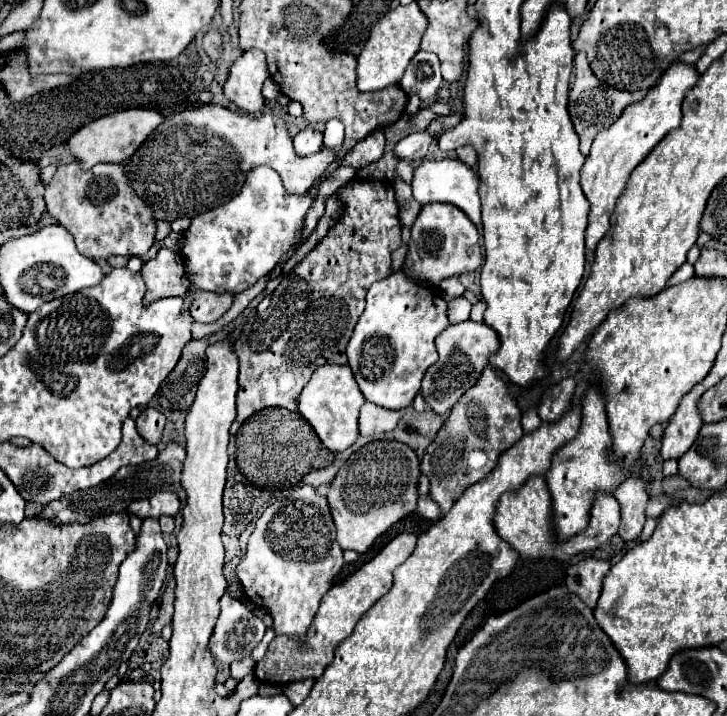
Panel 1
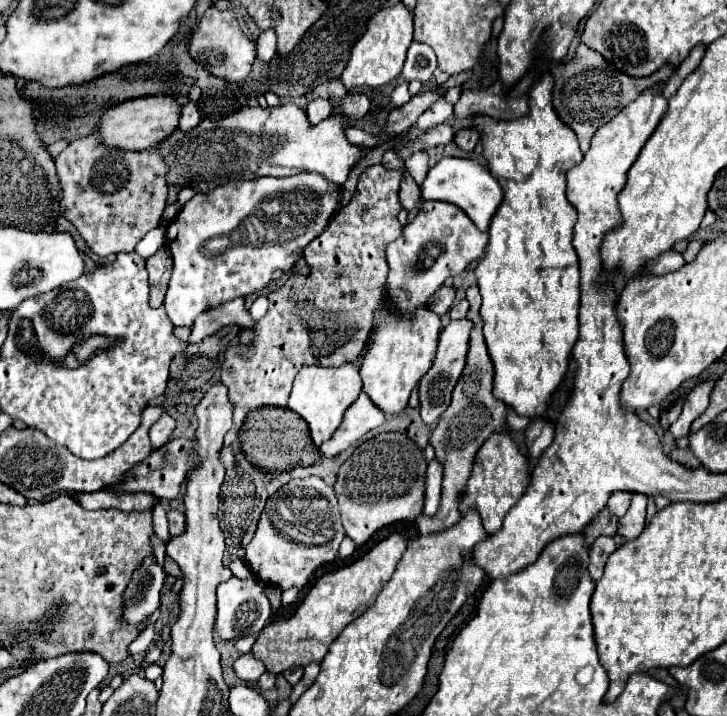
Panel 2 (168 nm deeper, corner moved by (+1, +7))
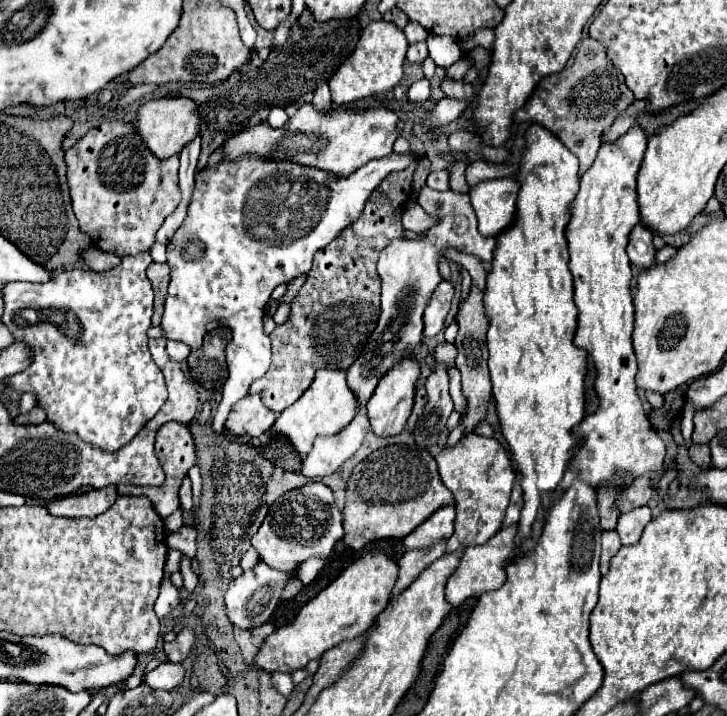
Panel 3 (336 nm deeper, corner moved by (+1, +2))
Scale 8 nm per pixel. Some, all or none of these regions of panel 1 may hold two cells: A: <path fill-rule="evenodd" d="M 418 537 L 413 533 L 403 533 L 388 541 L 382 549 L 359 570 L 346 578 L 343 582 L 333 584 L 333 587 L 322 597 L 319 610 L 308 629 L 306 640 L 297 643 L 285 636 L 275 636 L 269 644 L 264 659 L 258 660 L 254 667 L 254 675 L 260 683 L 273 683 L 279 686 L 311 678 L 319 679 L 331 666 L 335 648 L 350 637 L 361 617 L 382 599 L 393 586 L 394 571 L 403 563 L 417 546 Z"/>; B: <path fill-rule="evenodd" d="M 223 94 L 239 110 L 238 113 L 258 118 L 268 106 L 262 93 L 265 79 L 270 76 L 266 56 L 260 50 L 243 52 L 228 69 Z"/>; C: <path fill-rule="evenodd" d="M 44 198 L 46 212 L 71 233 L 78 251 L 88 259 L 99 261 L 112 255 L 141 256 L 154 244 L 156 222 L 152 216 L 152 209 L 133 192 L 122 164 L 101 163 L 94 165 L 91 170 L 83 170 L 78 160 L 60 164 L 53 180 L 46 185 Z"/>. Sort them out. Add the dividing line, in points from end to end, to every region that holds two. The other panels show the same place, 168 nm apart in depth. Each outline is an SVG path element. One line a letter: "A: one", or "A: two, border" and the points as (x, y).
A: one
B: one
C: one

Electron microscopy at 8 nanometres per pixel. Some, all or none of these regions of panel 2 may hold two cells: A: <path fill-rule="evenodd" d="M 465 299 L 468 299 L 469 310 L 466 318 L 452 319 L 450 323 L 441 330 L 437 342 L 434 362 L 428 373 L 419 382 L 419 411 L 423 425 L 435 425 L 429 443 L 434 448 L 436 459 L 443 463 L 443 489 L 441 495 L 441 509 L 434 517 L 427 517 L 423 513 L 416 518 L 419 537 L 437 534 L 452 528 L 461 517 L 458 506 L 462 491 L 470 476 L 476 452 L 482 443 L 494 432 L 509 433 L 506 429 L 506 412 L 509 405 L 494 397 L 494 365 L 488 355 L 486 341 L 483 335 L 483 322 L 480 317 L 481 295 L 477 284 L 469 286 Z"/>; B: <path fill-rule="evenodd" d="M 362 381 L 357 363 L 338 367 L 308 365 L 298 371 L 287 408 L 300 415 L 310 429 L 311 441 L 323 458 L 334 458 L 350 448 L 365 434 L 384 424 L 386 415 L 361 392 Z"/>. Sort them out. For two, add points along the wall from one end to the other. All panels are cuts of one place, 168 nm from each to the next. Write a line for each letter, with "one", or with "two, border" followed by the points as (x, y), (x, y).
A: two, border (466, 317), (471, 326), (465, 364), (453, 387), (450, 402), (436, 425)
B: two, border (361, 392), (345, 410), (336, 429), (319, 447)

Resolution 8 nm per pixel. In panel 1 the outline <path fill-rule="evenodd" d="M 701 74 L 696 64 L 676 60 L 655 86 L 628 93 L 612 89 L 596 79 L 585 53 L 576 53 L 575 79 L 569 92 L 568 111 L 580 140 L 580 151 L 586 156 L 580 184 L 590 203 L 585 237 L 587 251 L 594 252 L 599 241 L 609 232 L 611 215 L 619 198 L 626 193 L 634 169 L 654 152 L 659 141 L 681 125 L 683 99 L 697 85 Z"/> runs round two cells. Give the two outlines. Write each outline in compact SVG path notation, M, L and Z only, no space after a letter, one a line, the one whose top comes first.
M583 52L576 53L573 76L575 79L569 92L568 111L580 140L580 151L586 156L596 135L603 129L610 127L620 117L621 112L627 105L640 101L648 90L628 93L612 89L610 85L603 84L593 75L587 56Z
M676 60L665 70L658 83L648 89L640 101L627 105L610 127L596 135L586 155L580 178L581 188L590 203L585 237L587 251L594 252L599 241L609 232L611 215L618 206L619 198L626 193L634 169L638 168L651 152L654 152L654 147L659 141L681 125L683 99L694 85L697 85L701 74L696 64Z

